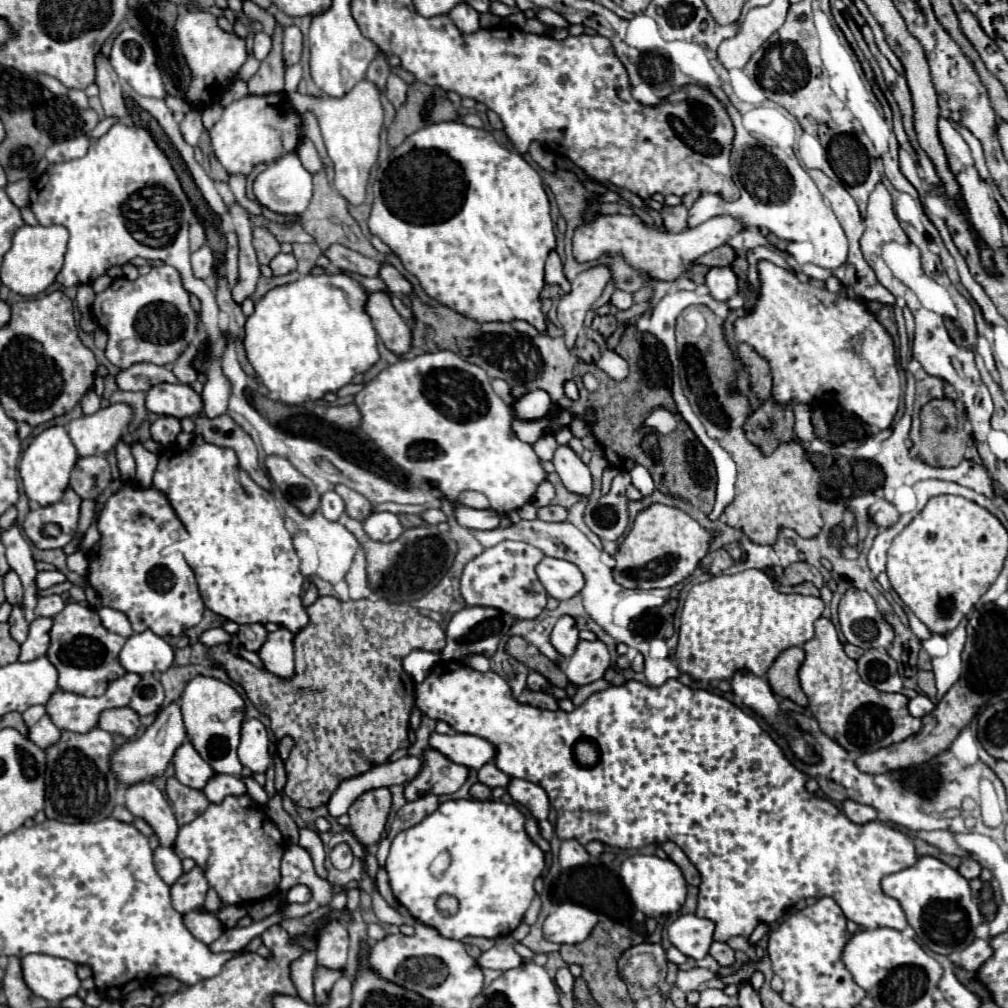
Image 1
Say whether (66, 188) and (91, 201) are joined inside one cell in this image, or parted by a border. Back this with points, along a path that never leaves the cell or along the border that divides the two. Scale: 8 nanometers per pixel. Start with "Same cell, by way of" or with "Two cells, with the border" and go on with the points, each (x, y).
Same cell, by way of (82, 186)

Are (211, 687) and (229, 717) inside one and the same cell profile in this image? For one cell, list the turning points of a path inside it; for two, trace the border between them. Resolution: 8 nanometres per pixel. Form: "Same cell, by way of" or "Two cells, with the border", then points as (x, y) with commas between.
Same cell, by way of (219, 711)

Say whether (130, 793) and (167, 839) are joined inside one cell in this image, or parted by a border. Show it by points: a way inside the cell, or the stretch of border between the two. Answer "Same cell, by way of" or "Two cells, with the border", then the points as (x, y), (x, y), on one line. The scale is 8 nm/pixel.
Same cell, by way of (154, 812)

